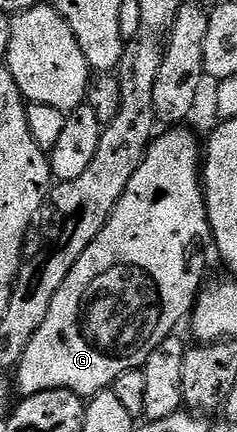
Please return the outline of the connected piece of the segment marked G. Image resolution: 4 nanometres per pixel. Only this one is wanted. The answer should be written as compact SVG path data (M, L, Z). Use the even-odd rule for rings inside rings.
M186 125L171 126L169 129L163 130L166 131L163 135L161 132L151 142L140 169L136 169L136 173L132 173L132 181L128 181L128 189L124 189L116 209L104 225L104 229L100 229L100 233L92 241L92 245L88 245L88 249L84 249L80 261L76 261L76 265L72 265L72 273L68 273L64 285L60 285L60 293L56 293L56 297L52 297L52 309L48 309L48 317L44 317L44 325L40 325L36 337L32 337L28 349L24 349L24 357L18 362L16 368L16 376L18 375L16 387L17 390L18 387L22 390L23 396L35 395L41 391L51 391L59 387L65 391L89 397L113 388L116 377L120 377L120 373L128 373L145 367L152 349L156 349L156 345L160 345L160 341L175 334L179 330L178 322L182 318L185 320L193 312L196 296L204 286L202 278L206 275L206 262L209 261L210 255L212 259L214 234L210 231L210 218L206 212L206 197L202 186L204 147L200 139L198 143L197 137L188 128L189 126Z

